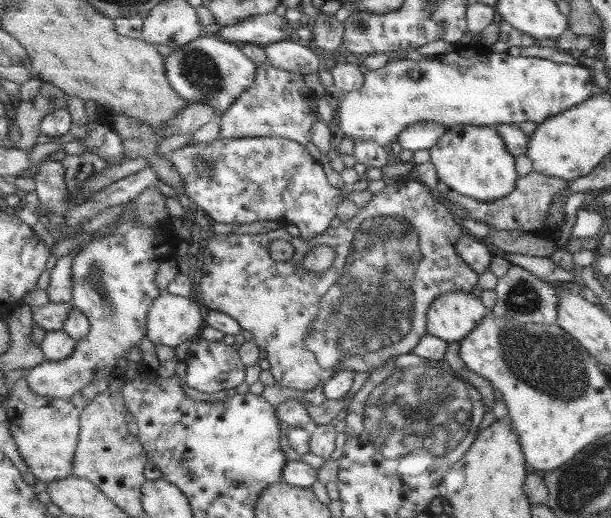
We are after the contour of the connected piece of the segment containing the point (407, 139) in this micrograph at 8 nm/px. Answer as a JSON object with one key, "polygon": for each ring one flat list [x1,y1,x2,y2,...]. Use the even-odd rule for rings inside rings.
{"polygon":[[418,122,400,134,399,143,413,152,431,150,448,133,449,128,442,122]]}

